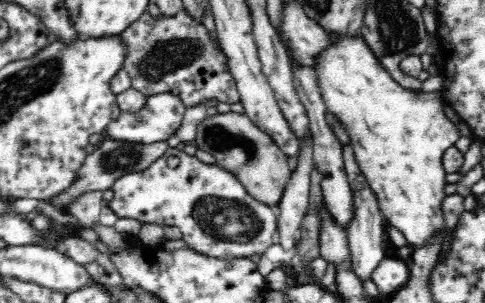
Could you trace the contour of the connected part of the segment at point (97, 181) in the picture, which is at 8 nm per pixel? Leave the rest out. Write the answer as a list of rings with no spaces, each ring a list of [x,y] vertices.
[[[102,139],[96,146],[91,155],[87,155],[82,169],[77,173],[77,179],[59,195],[51,197],[51,201],[47,201],[61,209],[69,210],[70,203],[78,198],[79,195],[88,191],[105,191],[112,189],[112,185],[123,175],[127,173],[143,172],[148,169],[155,161],[158,161],[167,151],[168,143],[166,141],[156,141],[155,143],[145,144],[139,142],[125,142]]]

